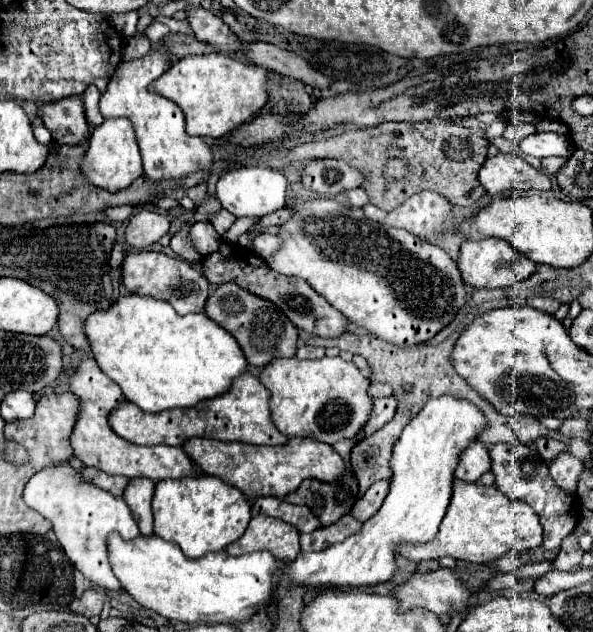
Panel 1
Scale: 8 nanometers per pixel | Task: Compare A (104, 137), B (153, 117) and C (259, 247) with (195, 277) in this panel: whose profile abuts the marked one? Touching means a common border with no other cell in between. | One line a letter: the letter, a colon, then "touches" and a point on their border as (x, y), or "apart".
A: apart
B: apart
C: apart

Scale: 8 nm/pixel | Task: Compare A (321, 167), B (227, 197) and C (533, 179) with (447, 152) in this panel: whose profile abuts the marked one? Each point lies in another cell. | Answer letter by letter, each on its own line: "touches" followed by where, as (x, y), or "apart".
A: touches (344, 161)
B: touches (260, 166)
C: touches (478, 175)

